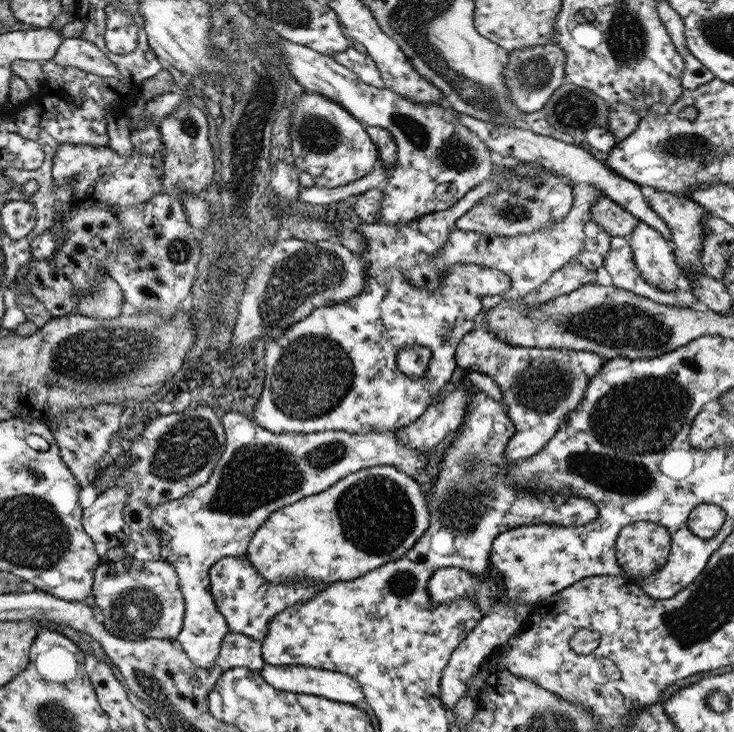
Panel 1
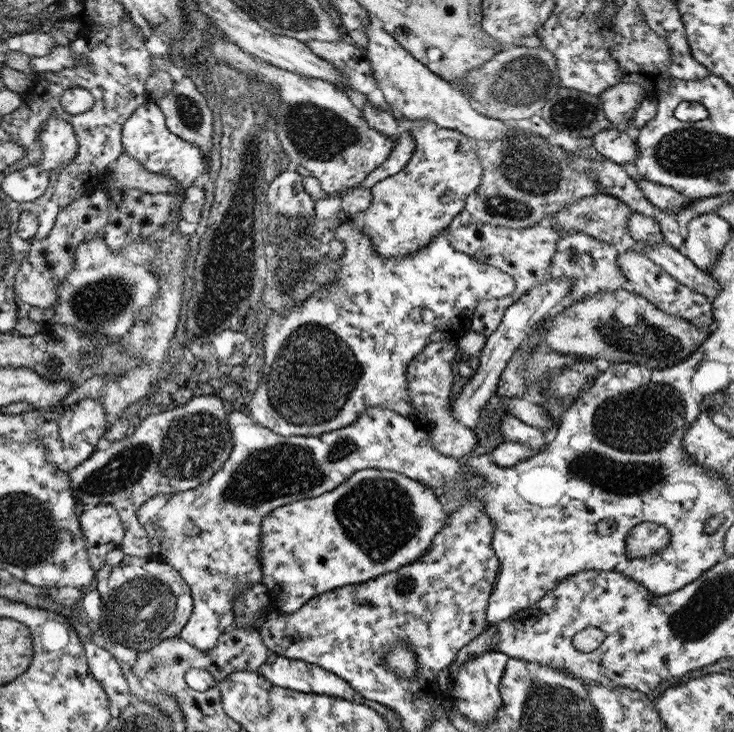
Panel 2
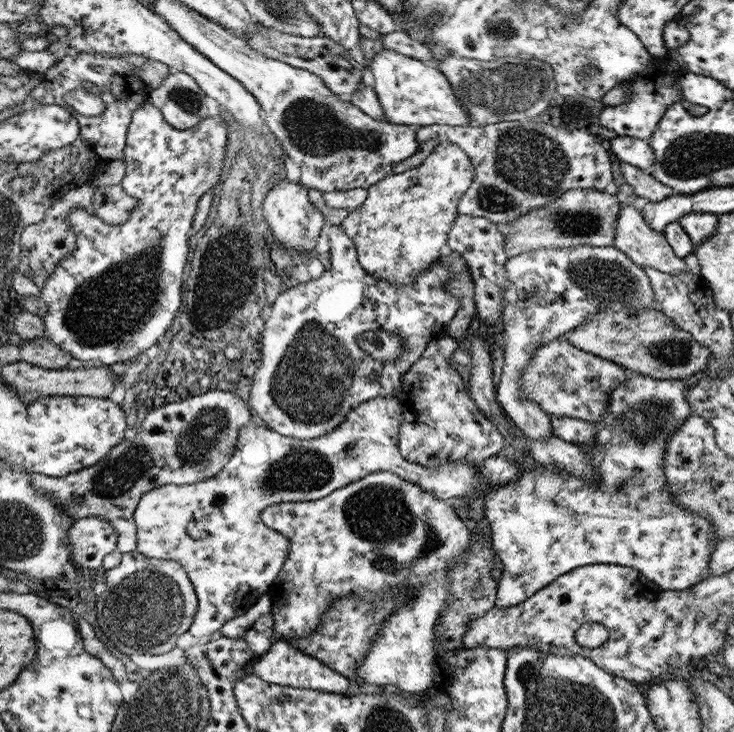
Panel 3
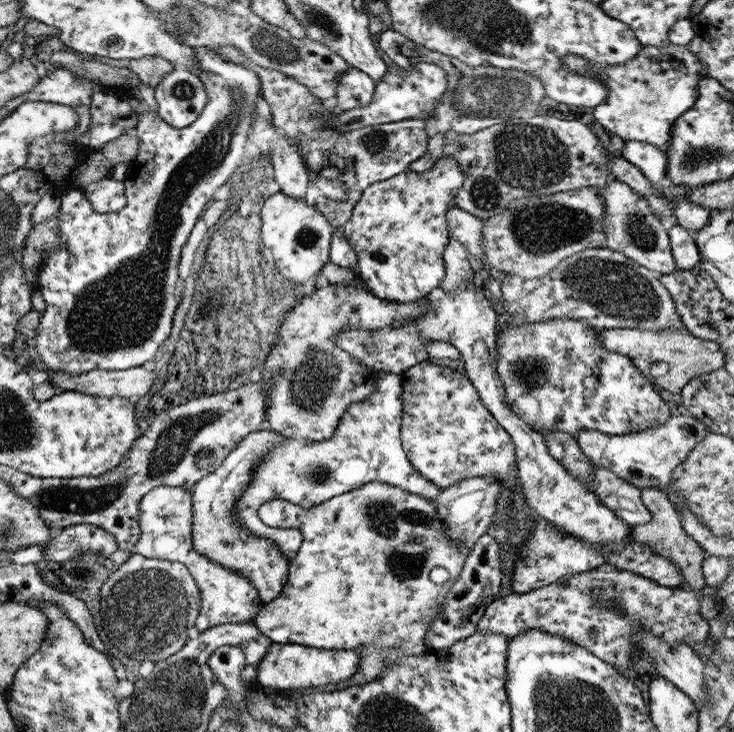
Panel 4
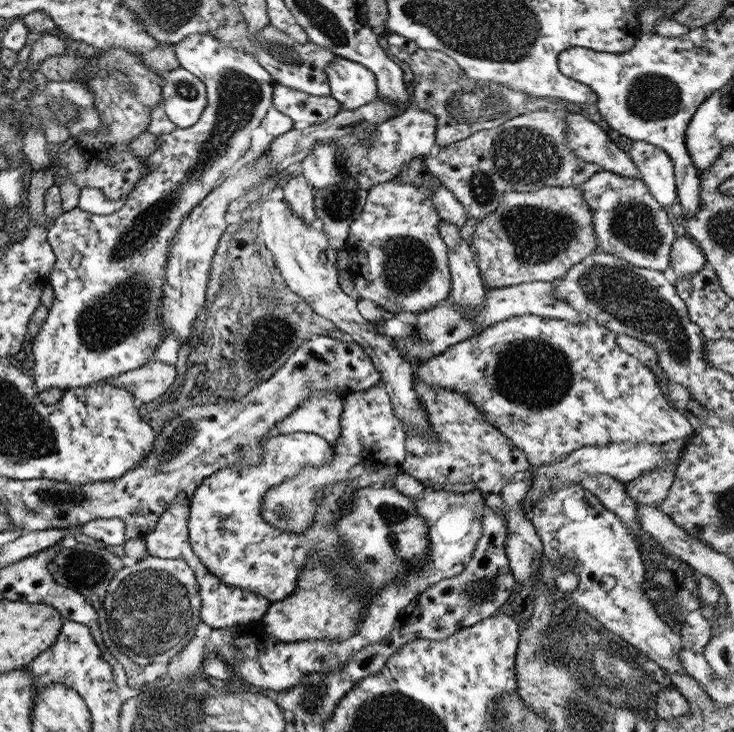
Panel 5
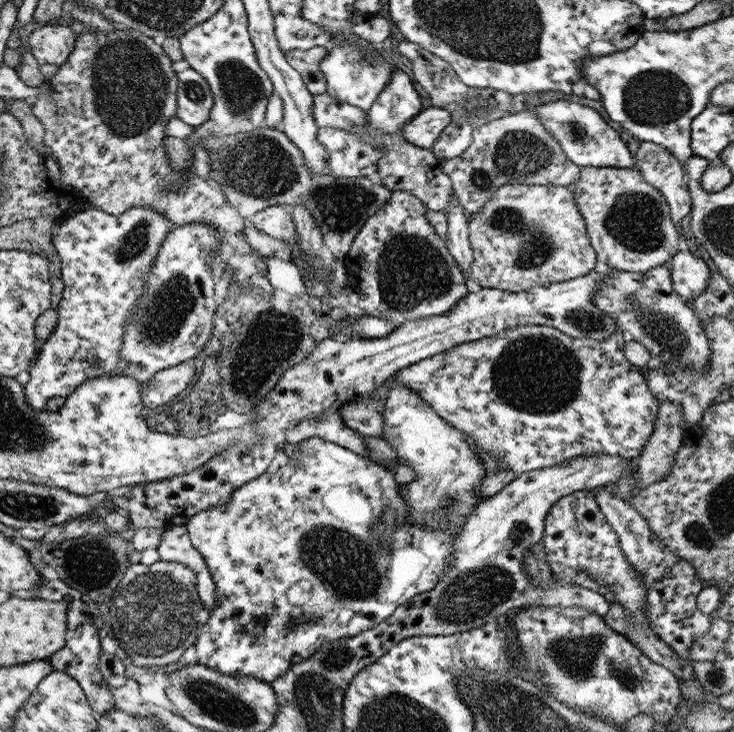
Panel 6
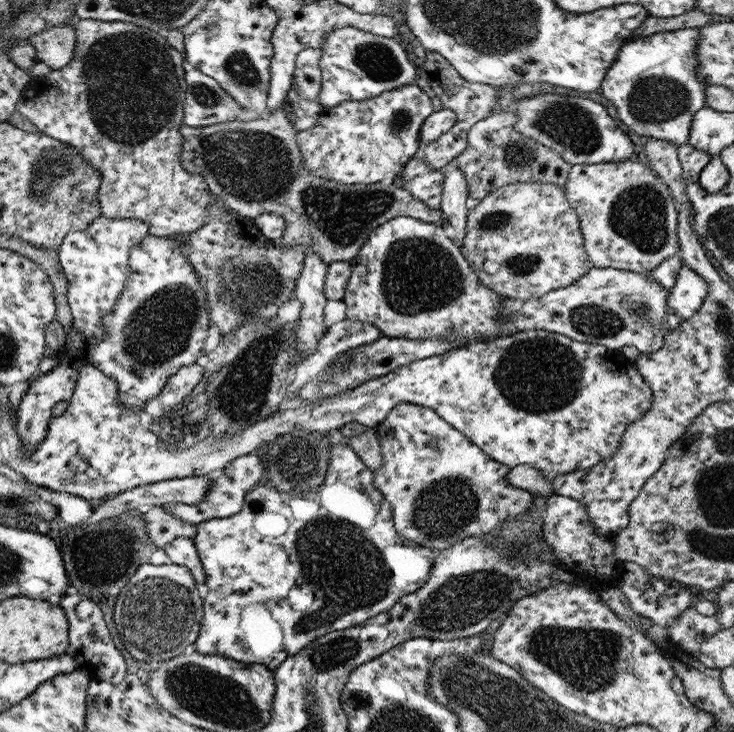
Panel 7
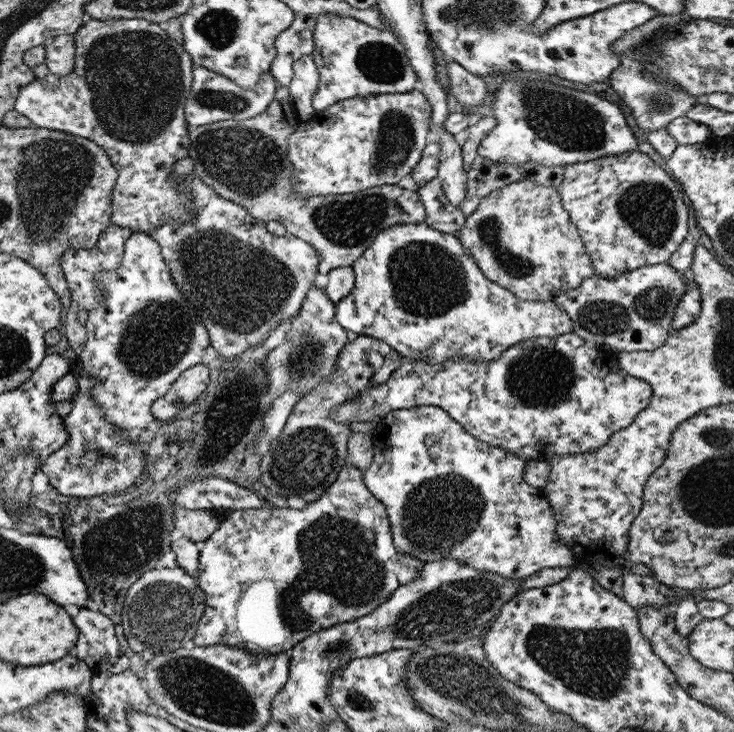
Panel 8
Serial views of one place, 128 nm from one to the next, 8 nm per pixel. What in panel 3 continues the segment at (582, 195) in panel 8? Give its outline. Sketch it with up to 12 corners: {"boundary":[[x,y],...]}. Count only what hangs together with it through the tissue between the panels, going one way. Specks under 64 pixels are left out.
{"boundary":[[619,203],[612,245],[638,266],[687,271],[642,213]]}

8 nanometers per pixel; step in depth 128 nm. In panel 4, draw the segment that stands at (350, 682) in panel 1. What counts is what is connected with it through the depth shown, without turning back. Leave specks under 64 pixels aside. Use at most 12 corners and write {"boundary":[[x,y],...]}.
{"boundary":[[271,643],[254,684],[335,688],[352,678],[359,649]]}

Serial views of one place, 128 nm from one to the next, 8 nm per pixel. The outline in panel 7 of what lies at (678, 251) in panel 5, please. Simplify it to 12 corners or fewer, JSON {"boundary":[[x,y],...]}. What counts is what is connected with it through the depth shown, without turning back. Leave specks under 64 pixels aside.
{"boundary":[[681,264],[667,306],[681,321],[700,307],[707,284]]}

